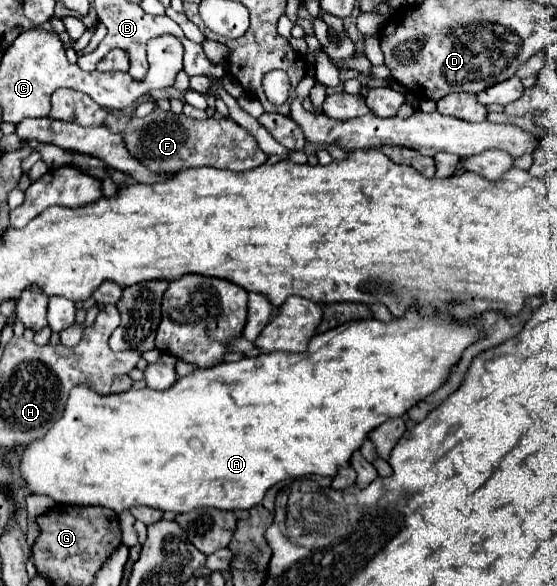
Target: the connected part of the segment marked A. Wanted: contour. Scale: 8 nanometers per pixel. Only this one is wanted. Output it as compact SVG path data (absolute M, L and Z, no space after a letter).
M409 311L401 319L393 319L389 323L377 321L377 319L361 319L351 321L345 325L339 325L337 329L331 329L327 333L315 334L307 351L303 353L265 353L257 357L243 357L233 363L221 363L209 369L195 369L193 373L179 377L167 391L155 391L149 387L143 389L129 389L125 393L109 393L99 395L95 389L87 385L75 385L69 393L63 417L51 427L43 439L31 441L19 459L19 475L25 481L25 487L31 495L47 495L55 503L65 505L99 505L113 509L115 513L123 513L131 507L155 507L161 511L173 511L173 513L187 513L195 507L215 507L223 511L233 509L251 509L253 505L261 503L265 491L273 487L275 483L283 479L303 477L303 475L327 475L333 477L339 467L349 465L349 459L355 449L361 447L363 439L369 435L371 429L379 427L391 417L401 417L405 411L409 411L415 403L431 395L435 389L439 389L447 381L447 373L455 365L455 361L461 359L461 353L467 345L475 343L479 337L479 331L475 327L465 327L447 319L437 317L421 317L417 311Z

